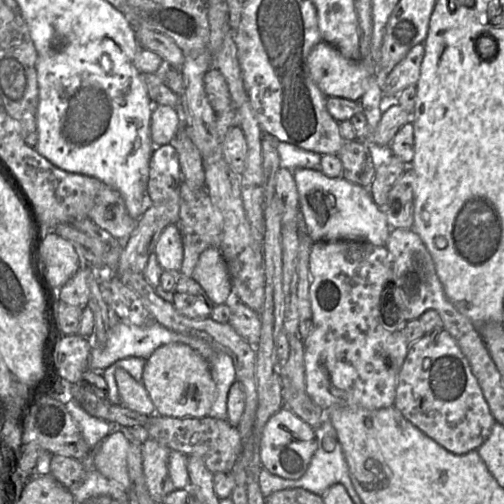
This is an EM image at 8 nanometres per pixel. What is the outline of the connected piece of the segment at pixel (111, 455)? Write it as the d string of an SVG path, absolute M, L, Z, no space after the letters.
M115 431L109 433L99 442L99 444L96 447L92 448L92 461L94 467L106 478L116 481L120 485L122 485L123 488L127 490L127 494L130 488L130 479L127 470L127 454L128 454L129 445L130 441L128 440L128 438L122 432Z

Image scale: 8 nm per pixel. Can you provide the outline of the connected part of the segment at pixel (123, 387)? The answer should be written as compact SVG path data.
M118 369L115 373L121 404L132 411L152 415L156 413L144 385L135 380L127 371Z

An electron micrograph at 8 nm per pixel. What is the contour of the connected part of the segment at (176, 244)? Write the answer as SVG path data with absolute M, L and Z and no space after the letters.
M175 224L168 225L163 230L154 253L163 270L180 271L184 249L180 230Z

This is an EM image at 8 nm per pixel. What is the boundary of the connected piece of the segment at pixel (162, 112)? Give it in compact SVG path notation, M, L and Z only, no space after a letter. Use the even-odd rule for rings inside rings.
M154 105L150 120L150 137L155 147L171 144L179 128L180 119L175 108Z

